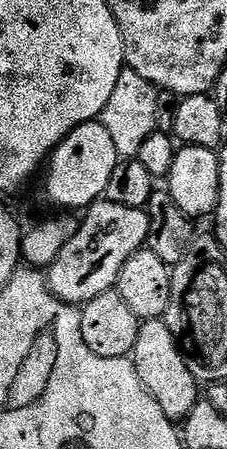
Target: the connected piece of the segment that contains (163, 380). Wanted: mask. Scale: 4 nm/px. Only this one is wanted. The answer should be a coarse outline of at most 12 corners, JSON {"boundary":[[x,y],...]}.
{"boundary":[[165,320],[139,324],[132,360],[172,422],[200,383]]}

